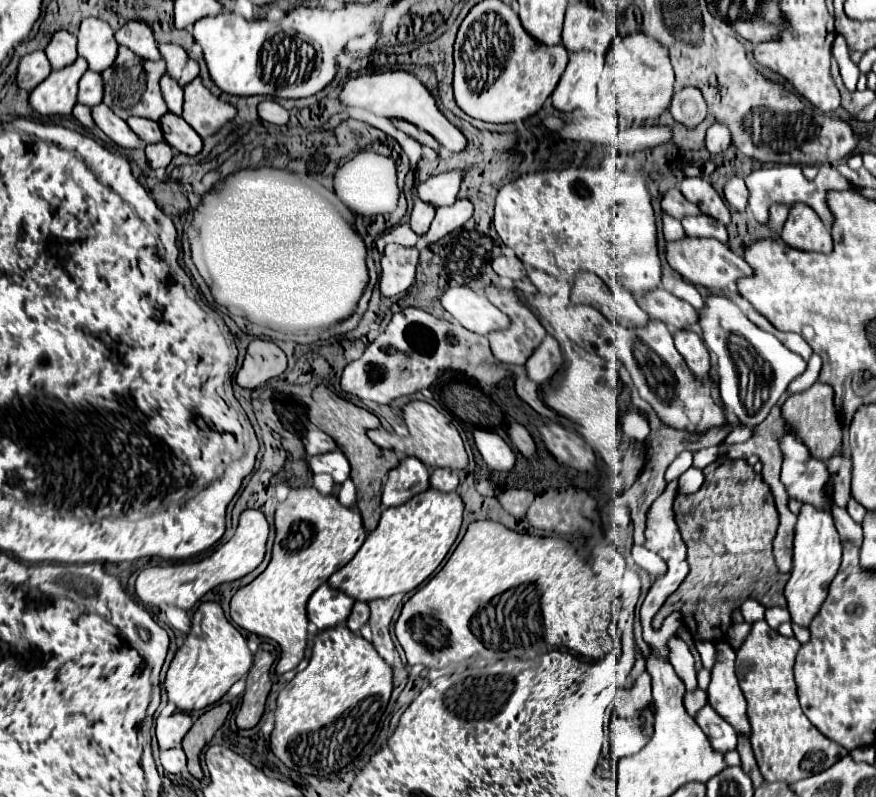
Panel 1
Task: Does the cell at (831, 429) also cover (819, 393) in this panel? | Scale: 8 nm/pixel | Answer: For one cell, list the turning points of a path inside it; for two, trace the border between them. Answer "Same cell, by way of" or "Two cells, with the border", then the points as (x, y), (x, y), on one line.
Same cell, by way of (827, 411)

